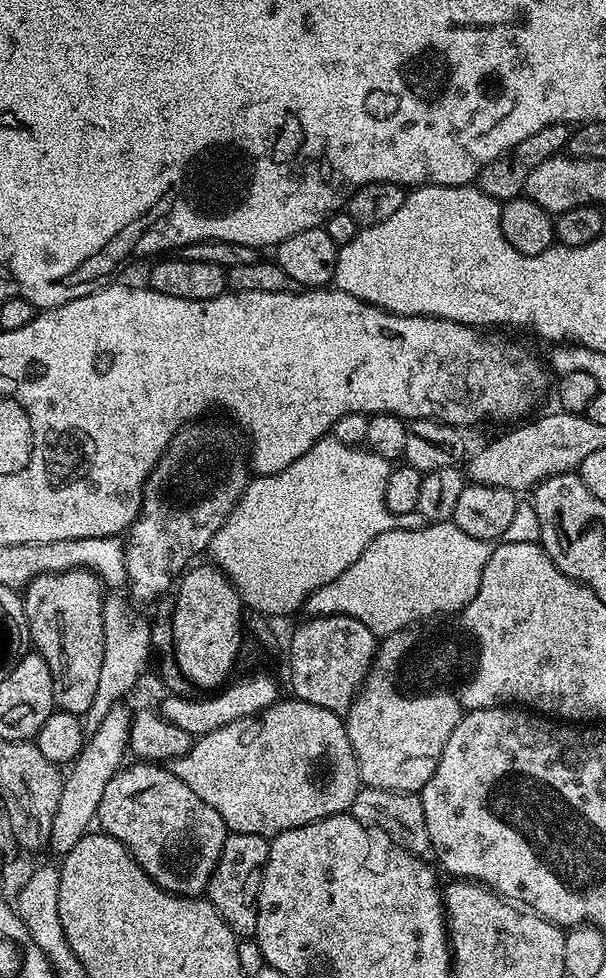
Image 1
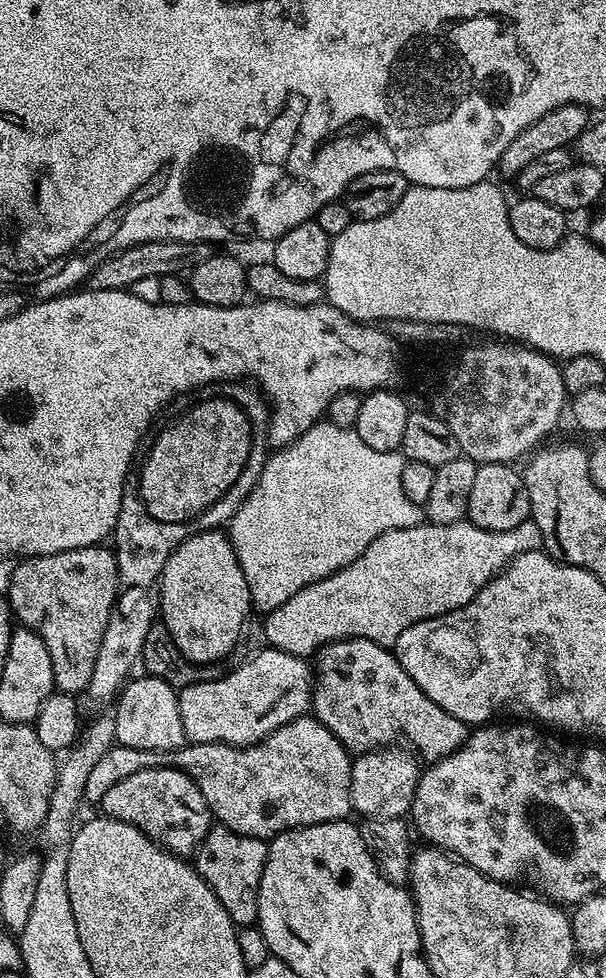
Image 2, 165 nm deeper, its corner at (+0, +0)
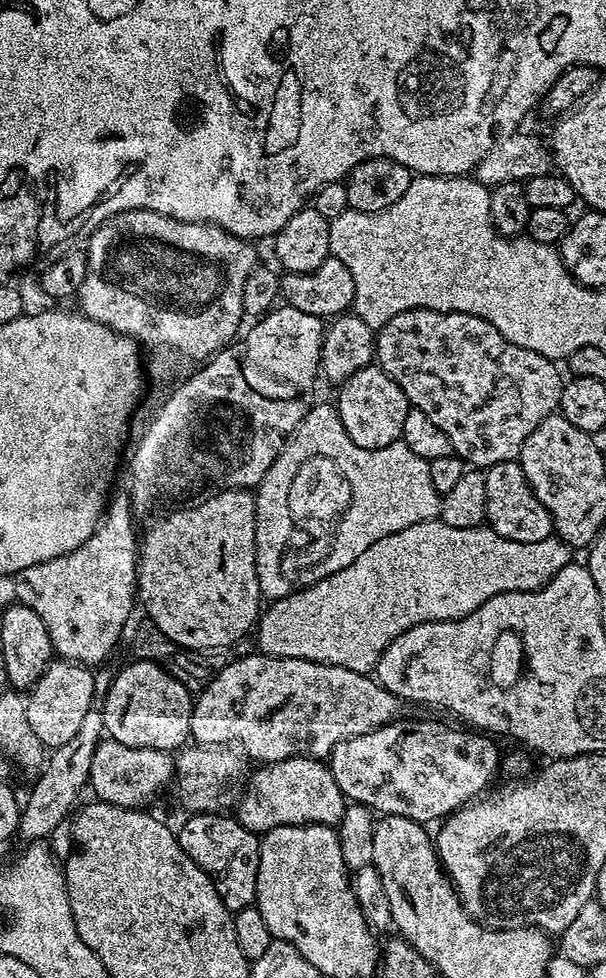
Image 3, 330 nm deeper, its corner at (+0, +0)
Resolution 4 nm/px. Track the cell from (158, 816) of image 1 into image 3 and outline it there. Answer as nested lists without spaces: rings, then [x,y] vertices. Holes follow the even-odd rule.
[[[105,738],[94,750],[94,762],[90,762],[88,775],[91,791],[96,791],[95,799],[101,804],[113,804],[123,808],[143,809],[147,800],[152,800],[164,787],[171,785],[174,780],[174,760],[169,753],[153,748],[131,748],[122,746],[122,742]]]

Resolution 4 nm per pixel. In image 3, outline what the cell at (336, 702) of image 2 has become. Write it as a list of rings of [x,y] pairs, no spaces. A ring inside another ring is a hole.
[[[401,718],[378,730],[370,730],[370,734],[358,734],[338,742],[326,763],[345,801],[364,804],[376,814],[401,816],[421,822],[440,822],[451,816],[456,809],[473,803],[485,791],[483,788],[495,778],[496,771],[499,773],[502,768],[502,752],[496,749],[497,741],[491,735],[460,728],[451,728],[440,720]]]

